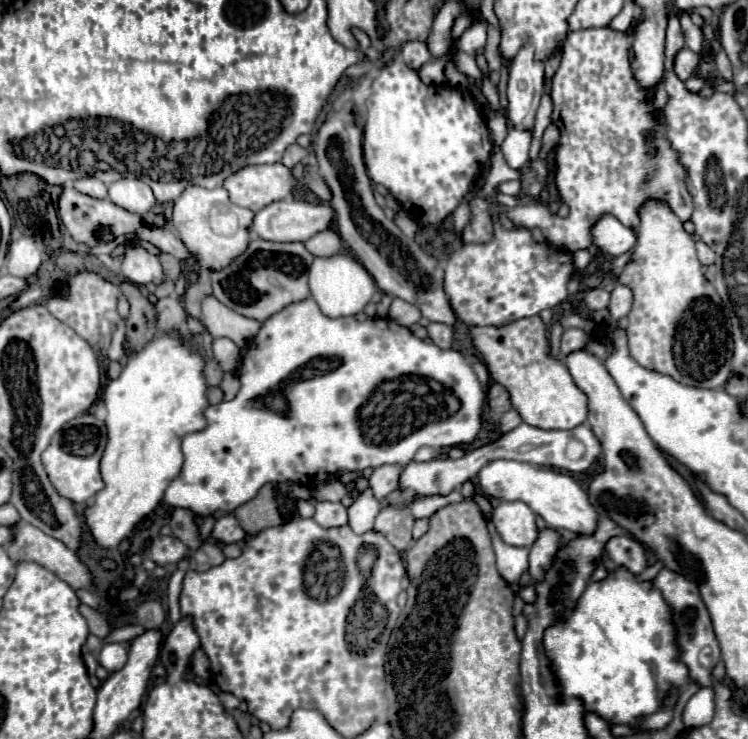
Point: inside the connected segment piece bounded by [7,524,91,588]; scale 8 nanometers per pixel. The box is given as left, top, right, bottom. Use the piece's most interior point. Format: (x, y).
(34, 545)

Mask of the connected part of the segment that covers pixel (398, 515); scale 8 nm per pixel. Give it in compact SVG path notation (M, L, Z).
M395 502L381 508L375 520L375 530L381 532L397 550L403 552L413 542L413 524L415 518L411 514L411 506L401 506L401 502Z

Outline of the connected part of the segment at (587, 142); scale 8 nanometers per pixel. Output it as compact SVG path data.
M611 26L571 32L569 38L565 40L561 66L553 76L553 90L551 90L553 124L561 132L561 138L555 146L555 188L561 200L569 206L569 216L567 218L551 216L547 208L539 204L519 206L519 208L501 206L499 210L505 212L517 226L541 228L541 232L557 248L569 250L569 252L577 252L593 244L591 224L603 214L613 214L621 224L629 228L637 228L639 224L637 212L647 198L665 200L671 206L671 210L679 216L679 220L687 222L693 214L693 200L685 186L685 168L679 164L677 152L671 150L665 138L665 118L653 116L653 110L663 110L667 102L663 82L655 88L653 102L645 98L647 98L647 90L639 88L629 66L629 36L625 32L613 30Z

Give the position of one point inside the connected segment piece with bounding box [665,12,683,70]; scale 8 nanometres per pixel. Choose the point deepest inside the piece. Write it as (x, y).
(674, 41)

